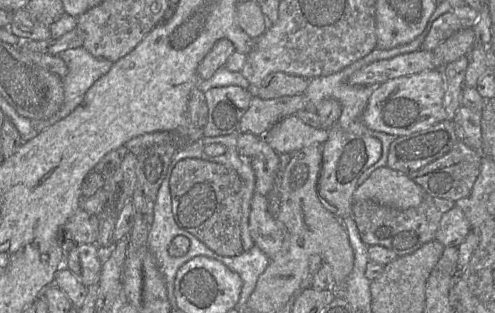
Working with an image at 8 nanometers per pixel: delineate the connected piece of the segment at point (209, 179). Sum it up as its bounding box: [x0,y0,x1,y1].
[169,159,244,257]

